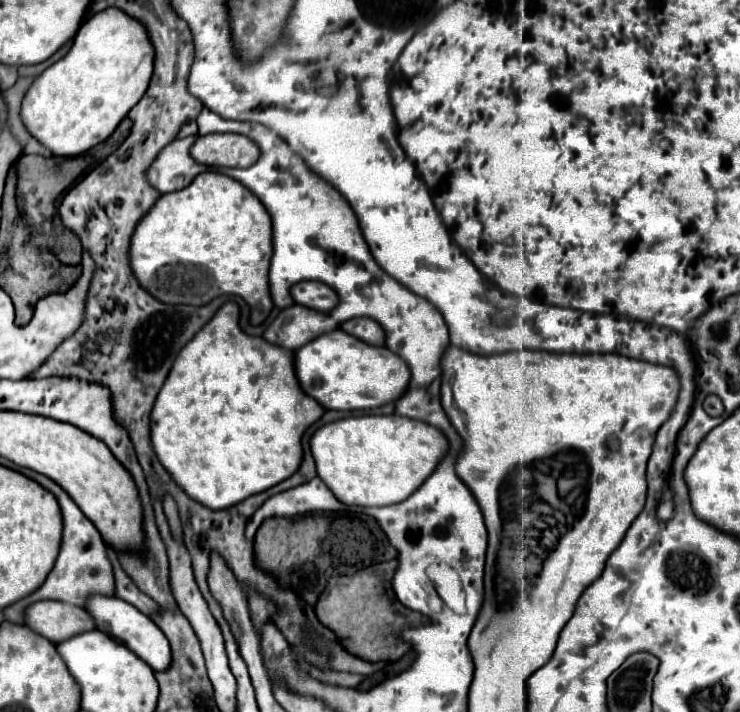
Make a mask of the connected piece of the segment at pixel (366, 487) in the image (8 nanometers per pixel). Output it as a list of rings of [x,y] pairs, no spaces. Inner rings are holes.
[[[350,416],[324,424],[310,438],[316,472],[342,504],[390,506],[406,500],[448,450],[440,430],[426,422],[390,416]]]

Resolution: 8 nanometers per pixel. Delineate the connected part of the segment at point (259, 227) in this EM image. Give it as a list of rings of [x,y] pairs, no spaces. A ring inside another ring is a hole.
[[[202,172],[184,190],[162,194],[146,212],[146,216],[142,216],[142,220],[136,224],[128,250],[130,268],[140,286],[164,304],[204,306],[224,294],[240,296],[250,306],[250,324],[256,326],[272,310],[272,298],[266,288],[272,256],[270,236],[270,216],[250,190],[242,188],[242,184],[224,174]]]

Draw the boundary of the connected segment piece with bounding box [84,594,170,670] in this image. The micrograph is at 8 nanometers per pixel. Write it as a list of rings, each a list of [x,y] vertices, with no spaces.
[[[92,594],[92,596],[88,596],[84,610],[88,610],[88,614],[94,618],[98,630],[112,636],[114,640],[120,640],[138,658],[142,658],[152,670],[166,670],[170,666],[170,644],[168,644],[166,636],[162,636],[160,628],[132,604],[126,604],[124,600],[120,600],[116,596]]]

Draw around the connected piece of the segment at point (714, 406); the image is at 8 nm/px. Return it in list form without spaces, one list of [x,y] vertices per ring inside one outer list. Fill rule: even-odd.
[[[708,394],[708,396],[704,398],[702,406],[704,406],[704,410],[706,410],[710,416],[720,416],[720,414],[722,414],[722,402],[720,402],[720,398],[718,398],[716,394]]]

